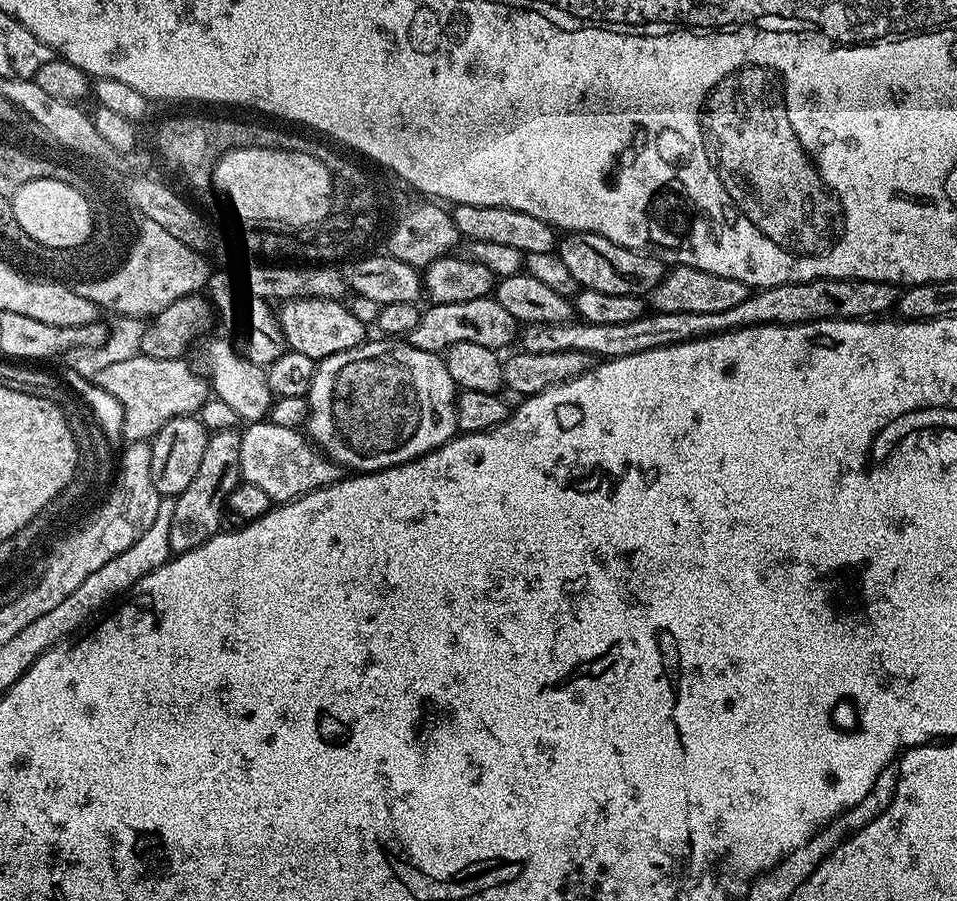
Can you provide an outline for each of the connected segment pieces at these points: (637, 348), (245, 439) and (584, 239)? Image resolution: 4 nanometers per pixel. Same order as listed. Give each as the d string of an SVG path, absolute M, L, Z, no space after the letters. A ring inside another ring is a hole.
M818 278L810 282L790 282L782 286L770 286L753 291L738 306L722 310L718 314L686 314L685 312L649 311L634 318L634 322L614 324L526 324L519 329L518 344L530 354L558 354L562 350L578 350L593 358L613 360L630 354L642 354L642 350L658 350L682 342L697 340L703 336L717 336L739 328L759 324L809 324L819 320L866 320L880 318L897 307L901 289L895 284L873 280L843 280L842 278Z
M265 418L249 423L241 431L240 474L243 483L259 486L276 504L286 504L333 484L341 479L342 469L329 460L301 429L276 425Z
M569 232L559 241L558 251L570 278L574 278L580 288L598 290L602 294L631 294L647 297L662 282L666 264L661 257L644 250L618 246L610 238L593 232Z

